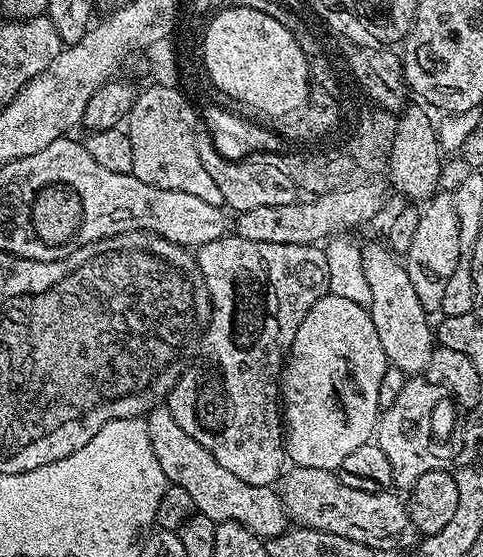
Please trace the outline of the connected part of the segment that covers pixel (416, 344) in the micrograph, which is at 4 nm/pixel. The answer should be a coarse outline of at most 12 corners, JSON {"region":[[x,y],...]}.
{"region":[[387,244],[361,248],[378,343],[389,365],[423,374],[430,315]]}

